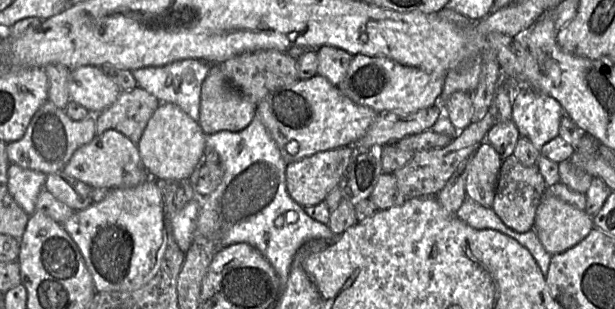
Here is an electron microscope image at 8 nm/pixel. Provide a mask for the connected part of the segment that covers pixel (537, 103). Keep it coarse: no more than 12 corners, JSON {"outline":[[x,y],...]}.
{"outline":[[526,86],[512,121],[537,148],[559,136],[560,103]]}

